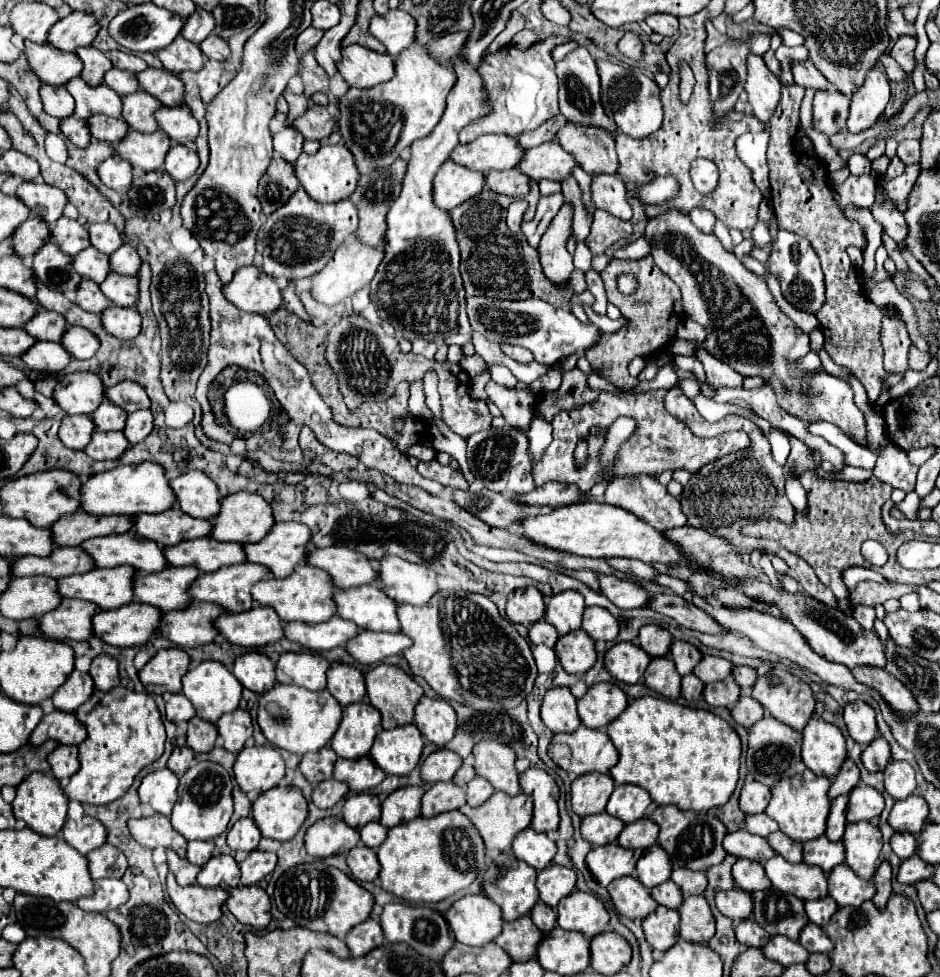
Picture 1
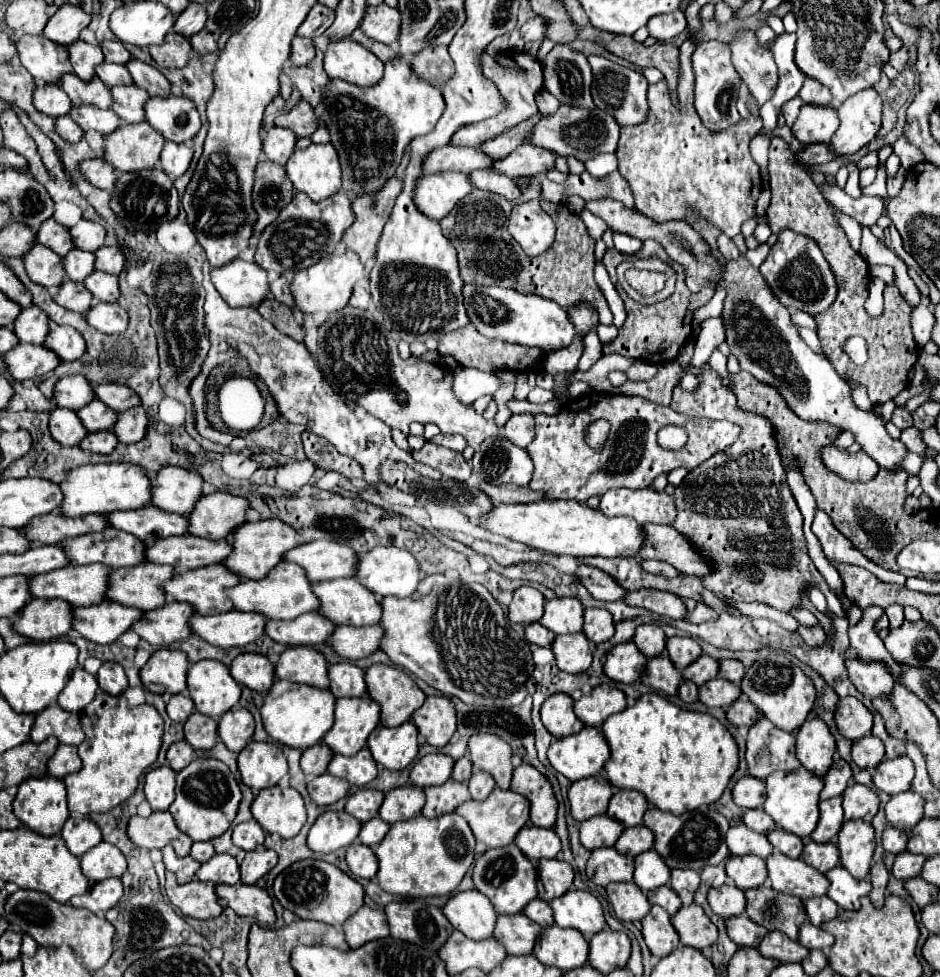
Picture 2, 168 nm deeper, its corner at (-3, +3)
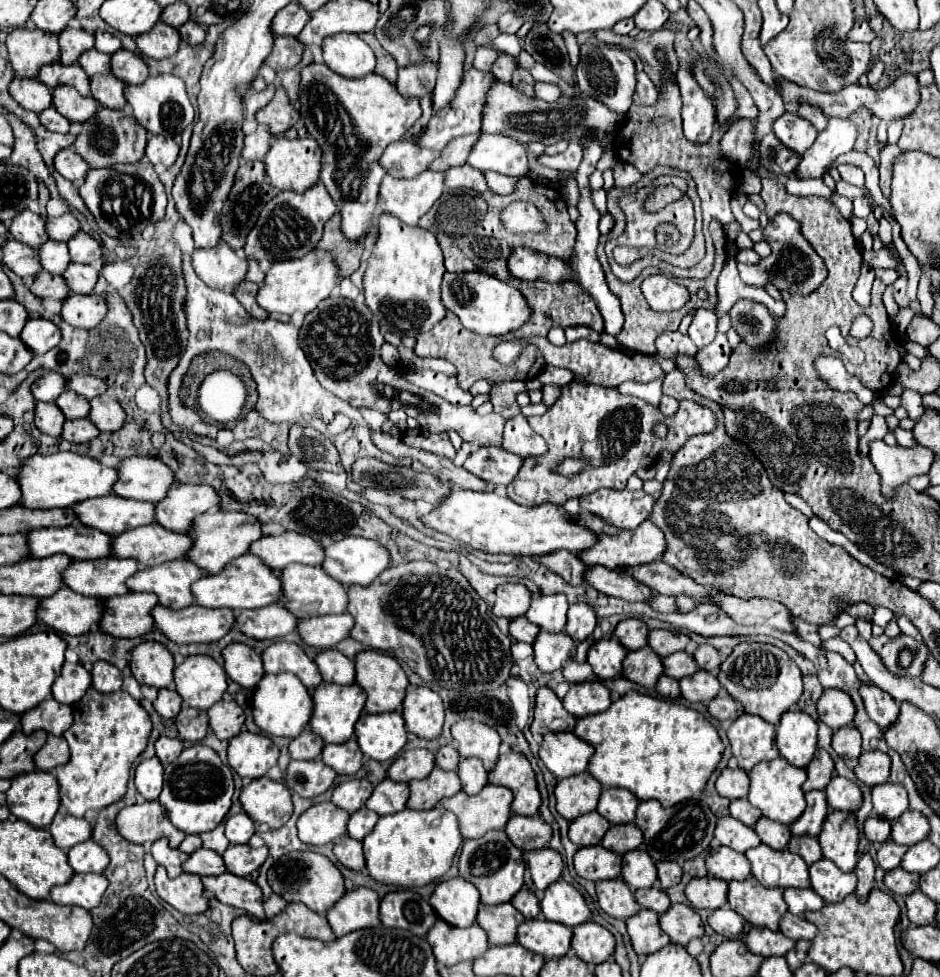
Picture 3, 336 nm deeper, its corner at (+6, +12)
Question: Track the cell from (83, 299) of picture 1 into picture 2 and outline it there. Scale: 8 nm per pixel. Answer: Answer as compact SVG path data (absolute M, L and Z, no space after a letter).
M64 281L60 291L54 295L54 301L76 313L86 313L92 305L90 291L84 287L84 283L74 283L74 281Z

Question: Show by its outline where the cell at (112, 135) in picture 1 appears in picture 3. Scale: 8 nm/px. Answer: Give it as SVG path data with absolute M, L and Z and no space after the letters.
M59 86L53 90L53 104L57 112L65 114L71 122L87 122L99 110L99 102L93 96L81 96L69 86Z

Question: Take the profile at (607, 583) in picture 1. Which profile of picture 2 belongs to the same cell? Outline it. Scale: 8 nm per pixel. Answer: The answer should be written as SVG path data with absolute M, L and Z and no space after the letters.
M580 565L574 571L574 577L578 579L578 583L582 583L588 593L594 599L600 601L622 601L624 599L624 589L618 587L618 583L614 583L614 579L610 579L610 575L606 575L604 571L596 569L596 567L588 567L588 565Z

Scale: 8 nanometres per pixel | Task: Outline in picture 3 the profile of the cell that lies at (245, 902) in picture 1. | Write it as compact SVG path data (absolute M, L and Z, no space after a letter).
M225 872L215 878L203 878L203 886L219 902L241 908L251 916L255 916L257 920L265 920L261 888L255 882Z

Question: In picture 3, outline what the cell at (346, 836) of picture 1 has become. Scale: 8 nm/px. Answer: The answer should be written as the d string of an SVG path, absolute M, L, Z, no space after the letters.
M333 802L313 804L297 820L299 838L305 844L327 844L347 832L349 812L337 808Z

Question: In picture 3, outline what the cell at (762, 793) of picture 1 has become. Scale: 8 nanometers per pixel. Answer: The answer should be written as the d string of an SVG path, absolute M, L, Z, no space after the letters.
M725 768L719 774L715 786L717 786L717 792L725 798L731 798L731 800L745 798L749 792L749 776L741 768Z

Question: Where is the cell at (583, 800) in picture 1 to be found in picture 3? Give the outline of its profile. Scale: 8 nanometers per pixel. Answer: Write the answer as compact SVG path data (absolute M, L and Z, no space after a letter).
M581 772L577 776L559 780L555 786L557 812L565 820L571 822L571 820L583 816L585 812L595 810L601 790L603 790L603 786L589 772Z

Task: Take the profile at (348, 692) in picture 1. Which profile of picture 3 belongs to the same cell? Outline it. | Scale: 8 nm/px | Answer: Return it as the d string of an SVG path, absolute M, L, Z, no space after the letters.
M335 648L317 654L315 664L323 676L323 682L331 682L331 684L339 684L339 686L355 682L353 662Z

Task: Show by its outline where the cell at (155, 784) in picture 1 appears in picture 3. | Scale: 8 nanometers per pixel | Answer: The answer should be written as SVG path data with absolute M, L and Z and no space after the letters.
M159 758L143 760L135 770L135 786L145 800L157 800L163 788L163 766Z

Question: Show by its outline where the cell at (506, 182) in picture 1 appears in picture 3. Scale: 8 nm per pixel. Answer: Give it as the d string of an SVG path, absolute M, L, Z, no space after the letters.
M469 164L445 170L445 186L447 188L473 188L477 192L489 190L485 174Z

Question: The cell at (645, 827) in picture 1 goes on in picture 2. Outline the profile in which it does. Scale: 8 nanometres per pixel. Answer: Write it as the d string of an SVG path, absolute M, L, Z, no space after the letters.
M638 825L638 827L630 827L624 829L618 843L614 845L614 849L622 855L640 855L644 851L650 851L654 847L654 833L646 827L646 825Z

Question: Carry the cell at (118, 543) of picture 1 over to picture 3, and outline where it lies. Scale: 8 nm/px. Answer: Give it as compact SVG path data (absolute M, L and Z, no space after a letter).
M81 522L65 528L33 530L33 534L27 534L27 538L33 558L67 554L75 560L97 560L107 558L113 552L113 538L109 534Z

